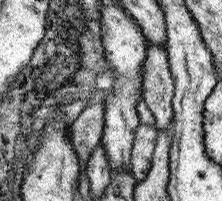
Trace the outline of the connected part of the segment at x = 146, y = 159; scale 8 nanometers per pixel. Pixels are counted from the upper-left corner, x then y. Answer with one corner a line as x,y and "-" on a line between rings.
140,124
136,130
132,148
131,175
144,181
152,168
152,158
157,146
157,127

